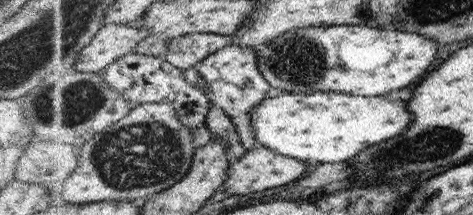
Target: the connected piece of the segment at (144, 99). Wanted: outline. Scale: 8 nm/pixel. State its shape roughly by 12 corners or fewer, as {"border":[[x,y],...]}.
{"border":[[129,53],[104,77],[135,109],[174,104],[188,128],[207,125],[205,90],[165,56]]}

